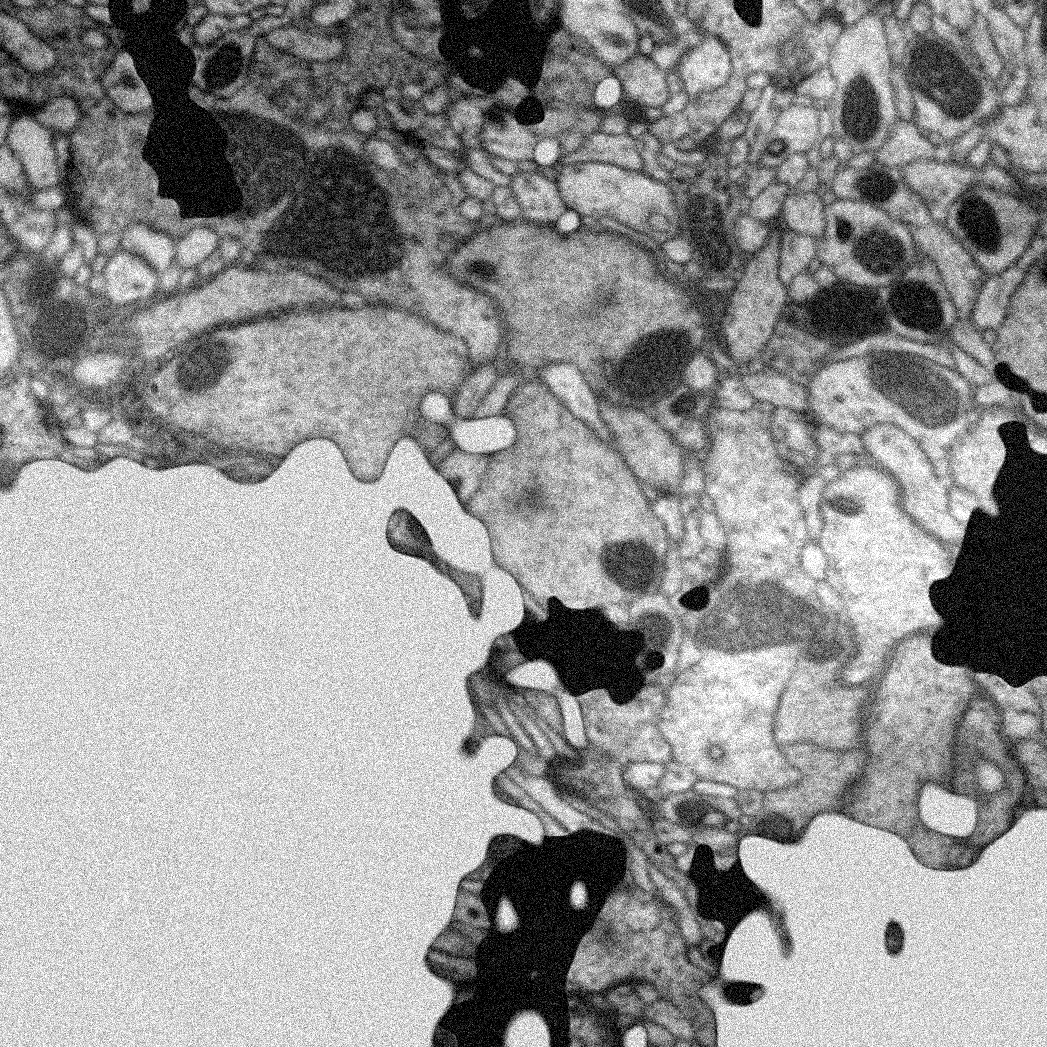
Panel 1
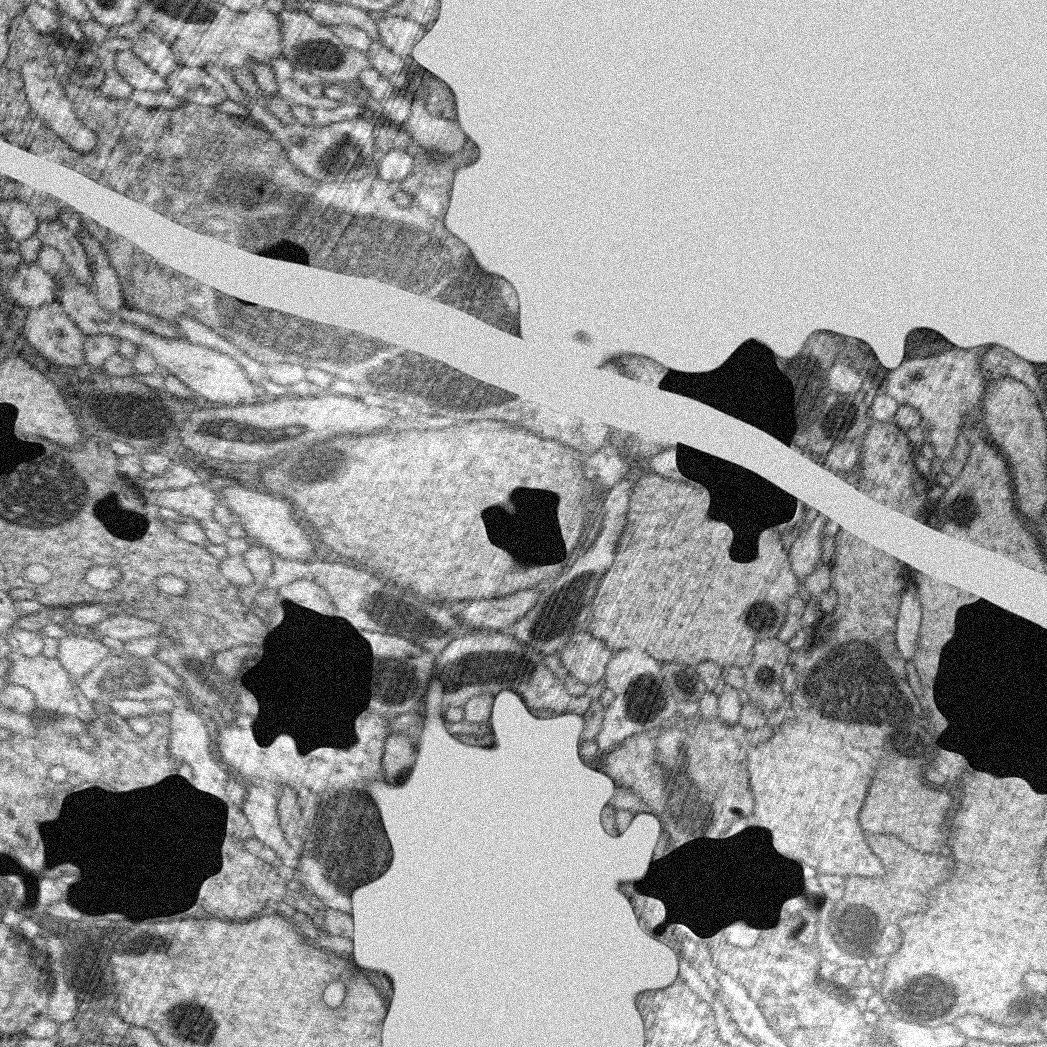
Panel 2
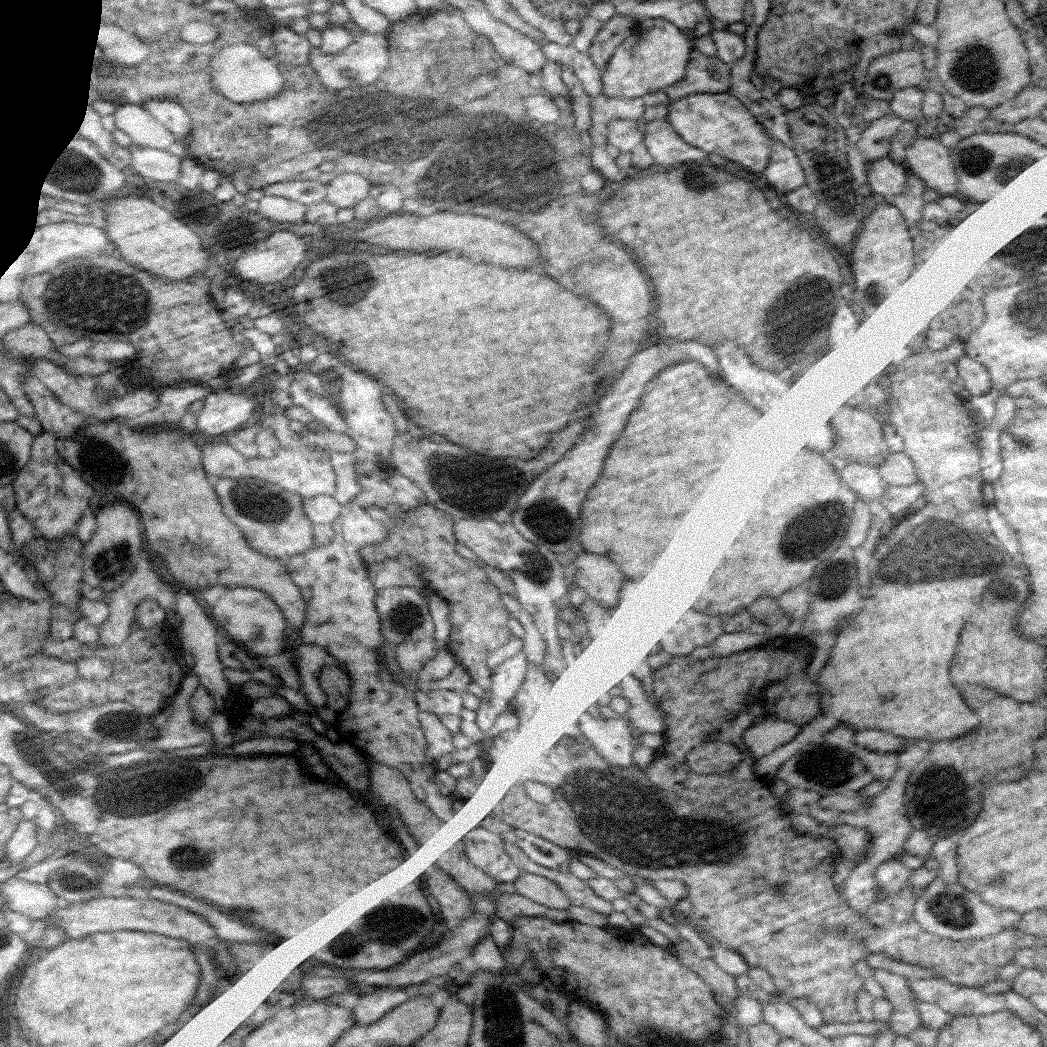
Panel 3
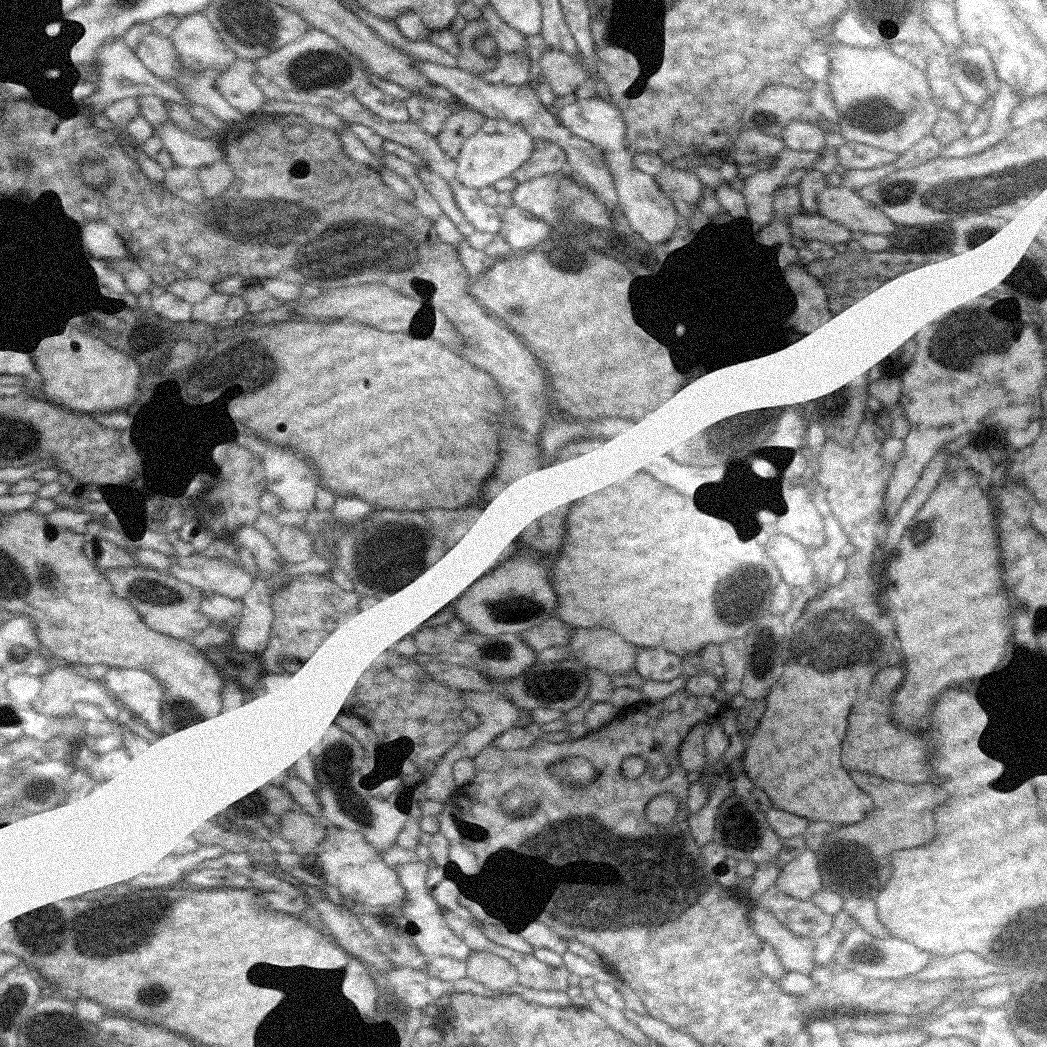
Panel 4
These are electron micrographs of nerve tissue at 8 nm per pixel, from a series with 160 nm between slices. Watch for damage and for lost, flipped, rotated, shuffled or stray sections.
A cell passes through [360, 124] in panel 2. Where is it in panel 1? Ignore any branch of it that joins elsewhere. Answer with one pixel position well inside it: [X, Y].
[225, 66]

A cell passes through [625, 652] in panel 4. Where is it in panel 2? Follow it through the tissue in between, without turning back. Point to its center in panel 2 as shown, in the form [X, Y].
[588, 660]

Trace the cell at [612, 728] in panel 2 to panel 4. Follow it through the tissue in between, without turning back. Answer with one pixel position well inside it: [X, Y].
[659, 664]

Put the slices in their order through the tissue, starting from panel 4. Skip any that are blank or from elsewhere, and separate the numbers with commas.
4, 3, 1, 2

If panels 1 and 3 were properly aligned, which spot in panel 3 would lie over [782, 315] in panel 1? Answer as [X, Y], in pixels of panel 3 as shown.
[912, 238]

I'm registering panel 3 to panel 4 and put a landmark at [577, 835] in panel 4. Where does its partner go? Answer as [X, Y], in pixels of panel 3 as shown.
[625, 780]

